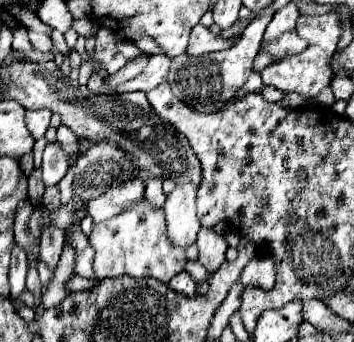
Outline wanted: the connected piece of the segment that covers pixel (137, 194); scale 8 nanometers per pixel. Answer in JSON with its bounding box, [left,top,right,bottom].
[87,179,145,223]

